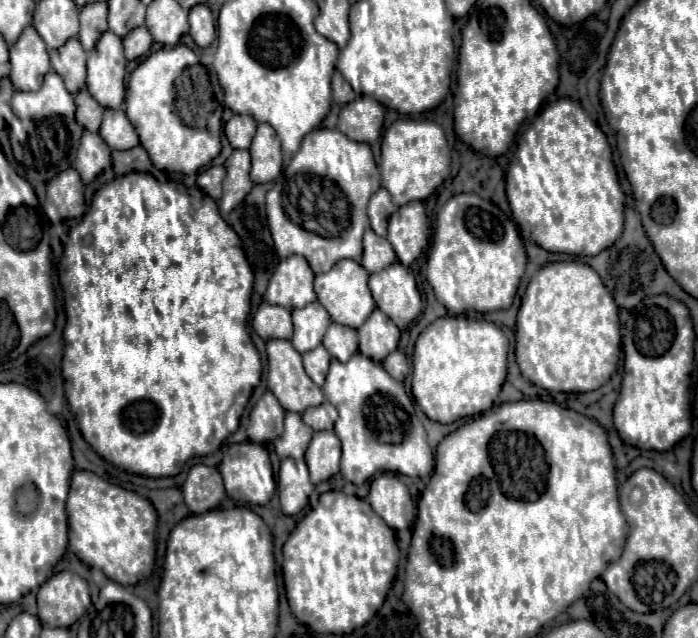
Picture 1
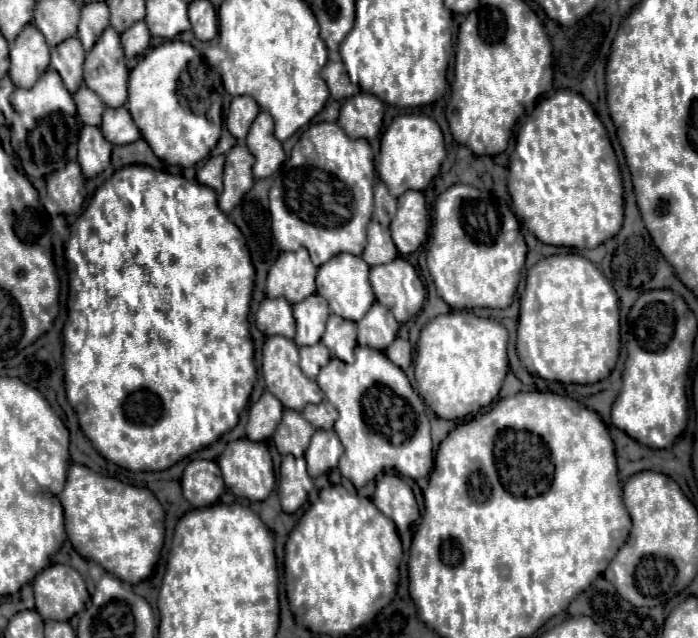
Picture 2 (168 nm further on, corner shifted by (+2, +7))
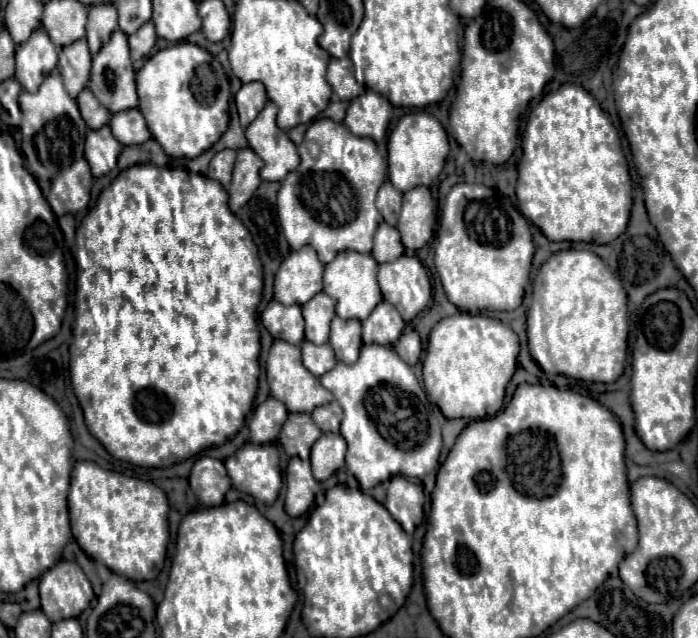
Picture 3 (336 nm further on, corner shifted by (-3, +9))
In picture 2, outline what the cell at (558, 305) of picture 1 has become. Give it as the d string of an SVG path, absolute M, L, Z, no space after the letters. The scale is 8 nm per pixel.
M552 255L542 259L540 263L536 263L530 271L528 271L528 279L526 279L526 291L520 297L520 321L518 321L518 339L516 339L516 351L520 361L524 363L524 367L534 373L540 375L542 379L556 379L562 383L598 383L602 379L606 379L612 369L616 367L618 361L618 351L620 351L620 309L618 309L618 295L614 293L614 287L610 285L610 281L606 281L606 277L602 277L602 273L584 257L580 255Z

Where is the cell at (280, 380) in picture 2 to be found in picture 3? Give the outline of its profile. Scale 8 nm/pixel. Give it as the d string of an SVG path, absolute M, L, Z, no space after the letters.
M273 341L273 347L267 357L267 381L271 387L271 395L285 403L291 413L311 413L315 407L325 405L333 399L333 395L319 383L315 375L311 375L301 363L301 349L287 341Z

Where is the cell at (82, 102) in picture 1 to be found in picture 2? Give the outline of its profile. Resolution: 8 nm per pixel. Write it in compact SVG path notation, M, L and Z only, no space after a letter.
M80 85L80 89L74 93L74 101L78 107L78 117L84 125L100 125L102 113L106 105L100 101L100 97L88 89L86 85Z

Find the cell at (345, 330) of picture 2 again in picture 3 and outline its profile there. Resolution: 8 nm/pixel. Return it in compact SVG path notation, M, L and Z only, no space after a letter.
M333 317L329 345L339 361L355 363L361 349L361 323L357 319Z

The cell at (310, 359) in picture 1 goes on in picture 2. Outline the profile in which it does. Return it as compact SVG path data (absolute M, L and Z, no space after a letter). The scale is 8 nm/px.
M316 343L312 347L300 347L300 367L306 373L306 377L316 379L318 371L330 361L330 351L326 345Z

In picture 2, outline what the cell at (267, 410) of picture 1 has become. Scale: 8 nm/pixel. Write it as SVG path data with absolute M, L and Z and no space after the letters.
M268 391L250 405L248 413L248 425L246 425L246 437L250 441L266 441L272 437L274 429L278 427L282 419L282 403Z

